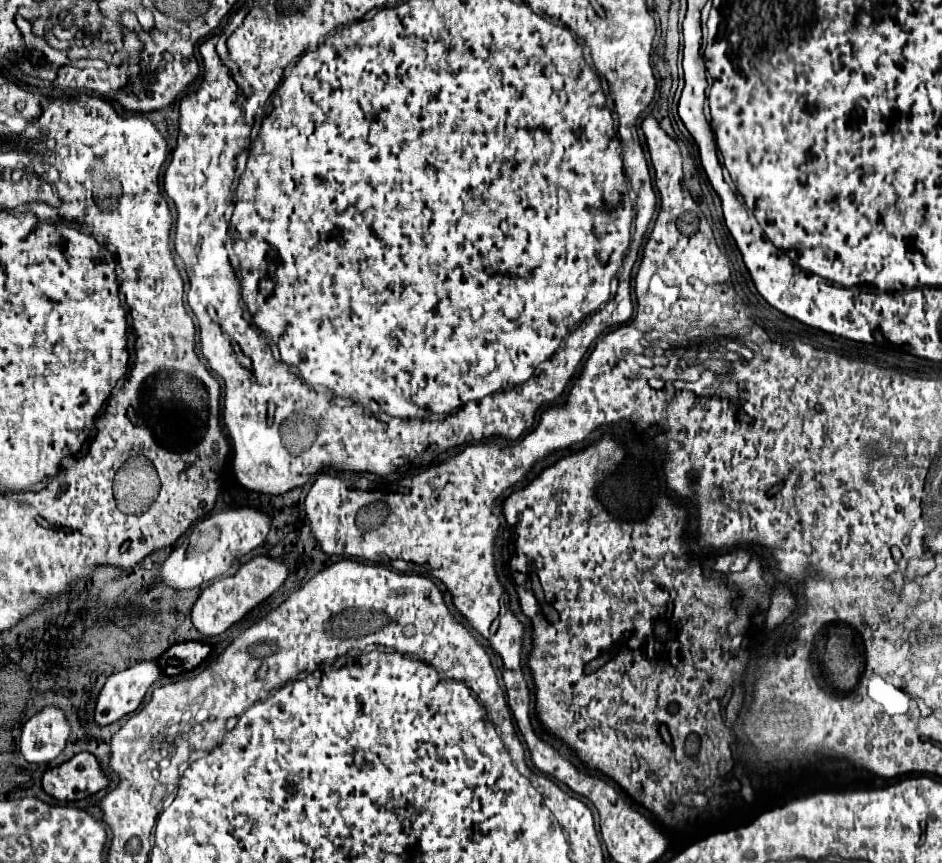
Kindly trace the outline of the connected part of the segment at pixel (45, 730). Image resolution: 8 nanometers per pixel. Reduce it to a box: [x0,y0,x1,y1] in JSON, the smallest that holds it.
[19,705,71,763]

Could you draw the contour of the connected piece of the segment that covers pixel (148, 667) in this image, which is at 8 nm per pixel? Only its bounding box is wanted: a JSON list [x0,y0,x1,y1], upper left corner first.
[95,661,163,725]

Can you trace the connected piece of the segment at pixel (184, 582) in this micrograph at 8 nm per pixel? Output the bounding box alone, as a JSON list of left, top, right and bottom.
[161,507,271,589]

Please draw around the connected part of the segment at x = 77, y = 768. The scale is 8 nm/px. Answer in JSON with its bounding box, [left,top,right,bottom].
[43,753,111,801]

